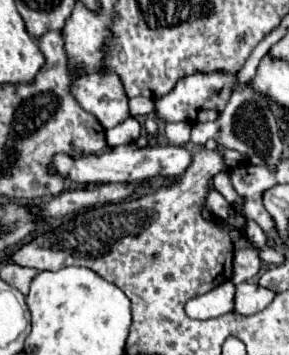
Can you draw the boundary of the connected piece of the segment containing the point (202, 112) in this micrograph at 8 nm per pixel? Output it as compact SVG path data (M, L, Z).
M214 72L214 74L192 74L186 76L182 82L178 82L178 86L156 100L156 116L160 120L170 120L170 122L178 122L178 120L188 120L188 122L208 122L208 120L216 120L220 116L220 112L224 110L228 98L230 98L230 86L234 84L236 76L232 74L222 74L222 72Z

